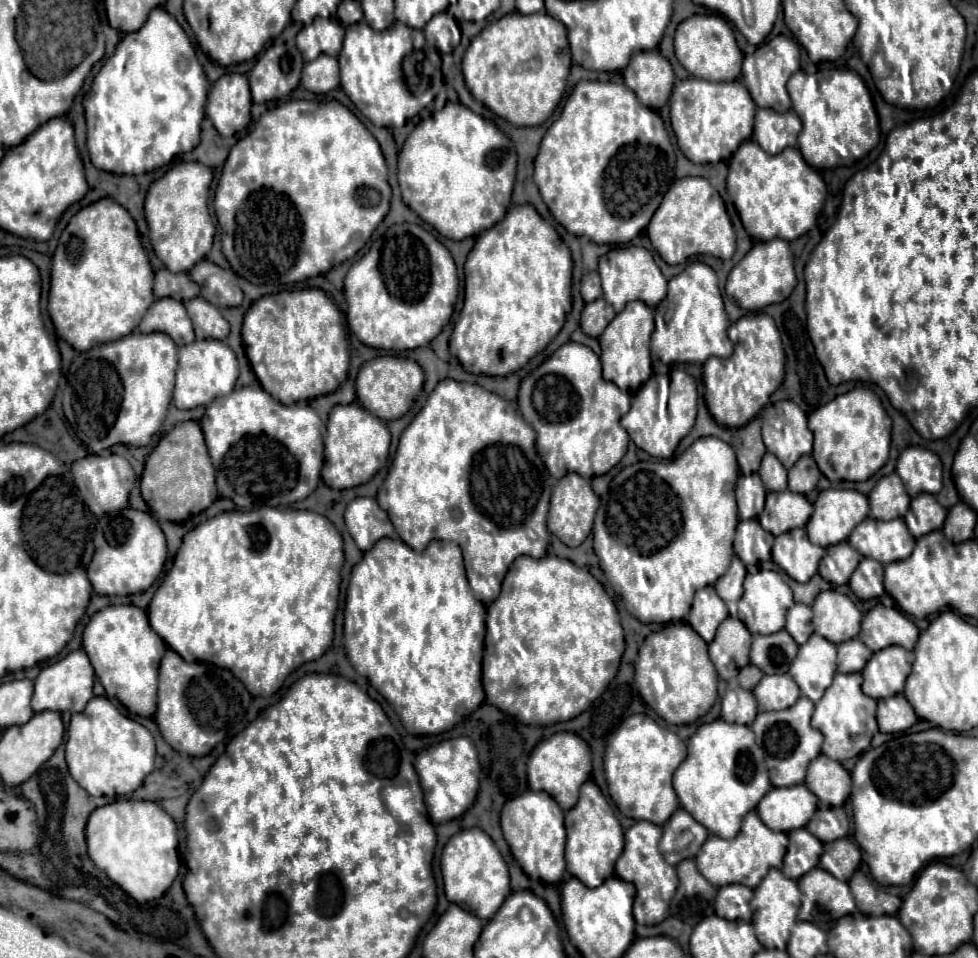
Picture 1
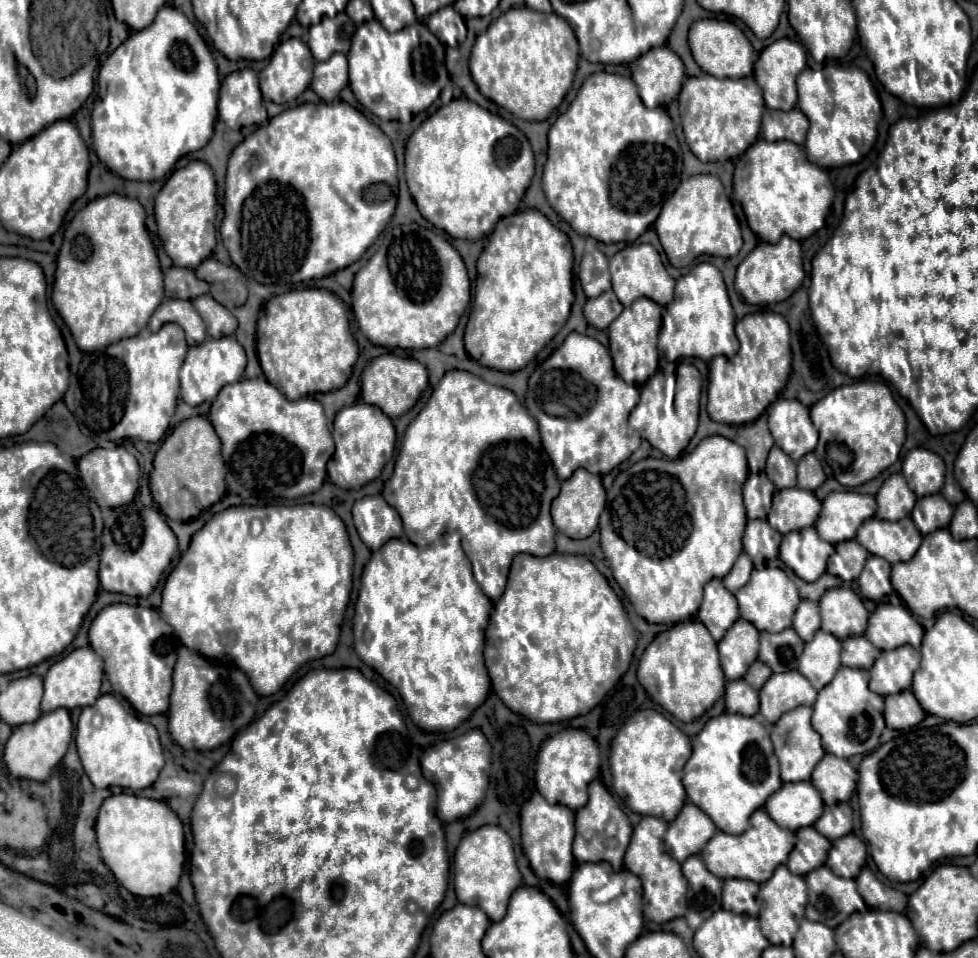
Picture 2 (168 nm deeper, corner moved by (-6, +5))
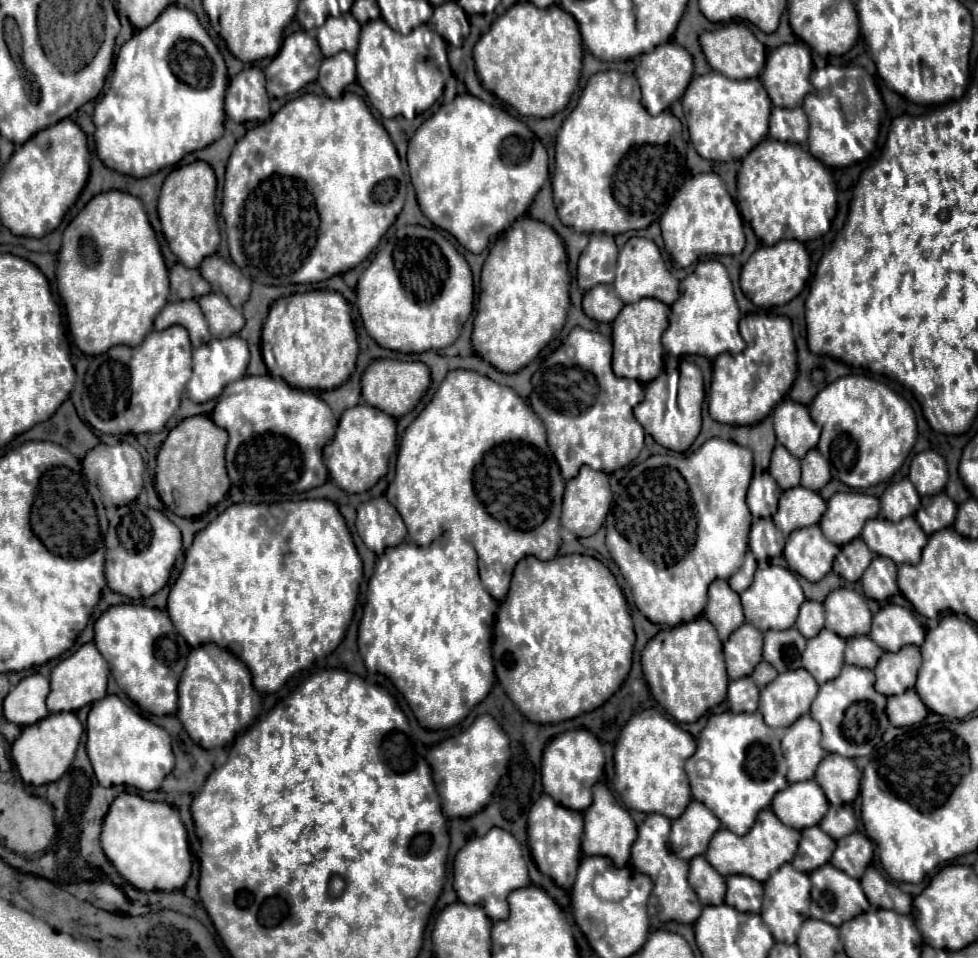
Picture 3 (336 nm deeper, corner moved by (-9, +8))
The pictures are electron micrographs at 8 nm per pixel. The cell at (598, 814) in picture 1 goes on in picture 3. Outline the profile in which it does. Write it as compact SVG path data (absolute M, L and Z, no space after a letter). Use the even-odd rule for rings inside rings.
M596 783L594 801L584 811L584 837L582 837L582 853L584 855L600 855L612 859L616 867L626 867L630 861L630 847L636 841L636 823L630 813L616 801L610 789L604 783Z

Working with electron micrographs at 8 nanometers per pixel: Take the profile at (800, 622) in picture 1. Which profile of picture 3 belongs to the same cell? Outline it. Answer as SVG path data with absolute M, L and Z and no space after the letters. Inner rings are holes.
M804 601L796 619L796 629L800 629L800 633L806 639L810 639L822 627L824 627L824 605L818 601Z

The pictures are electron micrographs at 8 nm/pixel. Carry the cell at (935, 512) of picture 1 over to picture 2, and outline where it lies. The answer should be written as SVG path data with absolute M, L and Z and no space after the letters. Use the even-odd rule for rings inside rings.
M941 494L919 498L911 512L915 526L923 536L937 528L947 528L951 516L953 516L953 506Z

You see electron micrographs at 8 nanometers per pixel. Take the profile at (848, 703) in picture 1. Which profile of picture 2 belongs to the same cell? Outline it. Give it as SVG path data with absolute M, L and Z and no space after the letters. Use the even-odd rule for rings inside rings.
M841 668L837 676L819 692L813 704L813 728L821 734L825 752L839 758L855 754L869 754L879 746L879 736L885 728L883 720L883 698L869 690L869 672L863 668Z

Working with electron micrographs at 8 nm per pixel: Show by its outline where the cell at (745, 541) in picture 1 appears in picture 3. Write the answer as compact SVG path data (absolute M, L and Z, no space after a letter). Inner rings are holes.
M754 519L750 531L750 551L754 553L758 565L770 565L774 557L780 557L786 537L770 519Z

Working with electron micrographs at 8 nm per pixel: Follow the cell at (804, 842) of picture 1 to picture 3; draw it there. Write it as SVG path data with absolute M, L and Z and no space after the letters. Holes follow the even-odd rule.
M808 827L802 831L802 841L792 865L802 873L810 873L828 863L834 849L836 841L832 837L828 837L820 827Z

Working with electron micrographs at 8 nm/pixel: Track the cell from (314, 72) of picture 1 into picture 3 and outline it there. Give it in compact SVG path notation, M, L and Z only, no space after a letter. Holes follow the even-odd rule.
M342 51L342 53L322 61L318 83L328 97L332 97L332 99L340 97L344 87L354 81L356 81L356 61L354 61L352 53Z

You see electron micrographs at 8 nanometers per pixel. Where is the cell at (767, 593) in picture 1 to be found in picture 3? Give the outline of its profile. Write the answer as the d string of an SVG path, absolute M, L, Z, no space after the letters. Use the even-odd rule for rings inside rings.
M773 564L759 568L756 571L756 575L754 575L754 583L740 597L742 597L746 623L756 625L760 631L794 627L798 611L800 611L800 605L806 599L798 579L788 569Z

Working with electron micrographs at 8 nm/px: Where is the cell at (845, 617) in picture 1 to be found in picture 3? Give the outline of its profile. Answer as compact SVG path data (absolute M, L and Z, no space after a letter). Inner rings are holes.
M842 587L832 591L824 601L824 609L826 629L832 629L832 633L844 639L870 633L872 613L866 605L866 599L854 589Z

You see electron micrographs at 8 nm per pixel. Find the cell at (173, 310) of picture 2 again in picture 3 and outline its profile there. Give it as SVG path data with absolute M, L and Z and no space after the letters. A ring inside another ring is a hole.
M194 299L168 303L154 321L154 329L158 331L168 329L172 325L182 325L190 333L190 341L194 347L200 347L212 339L204 313Z

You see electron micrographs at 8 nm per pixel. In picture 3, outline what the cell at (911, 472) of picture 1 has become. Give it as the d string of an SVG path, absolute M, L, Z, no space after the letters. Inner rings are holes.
M922 451L912 459L908 477L920 495L936 495L944 491L948 481L946 461L936 451Z

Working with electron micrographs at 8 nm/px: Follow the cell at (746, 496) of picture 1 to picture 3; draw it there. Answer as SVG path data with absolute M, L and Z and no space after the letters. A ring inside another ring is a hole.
M762 473L752 479L748 489L748 507L754 517L770 519L777 512L778 497L780 487L776 485L770 473Z

